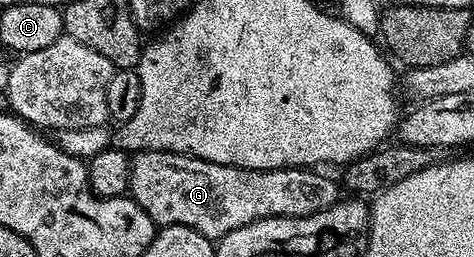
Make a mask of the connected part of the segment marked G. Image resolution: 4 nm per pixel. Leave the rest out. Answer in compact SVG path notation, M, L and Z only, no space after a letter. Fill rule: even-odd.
M144 151L133 154L130 162L129 196L144 210L155 226L183 225L200 231L200 235L220 239L248 223L256 223L269 217L307 217L324 211L340 200L340 185L337 180L325 177L325 172L314 167L296 169L241 169L220 163L208 163L186 153Z

